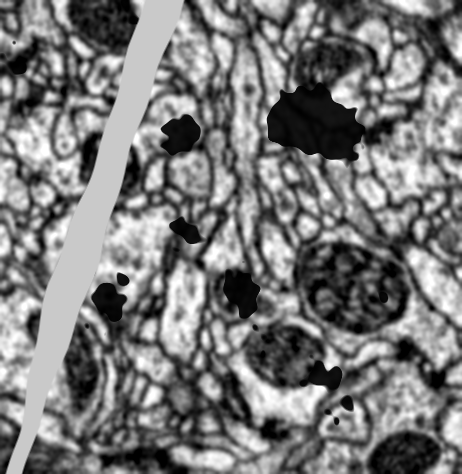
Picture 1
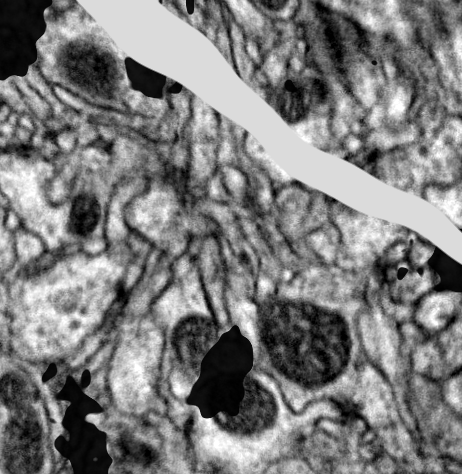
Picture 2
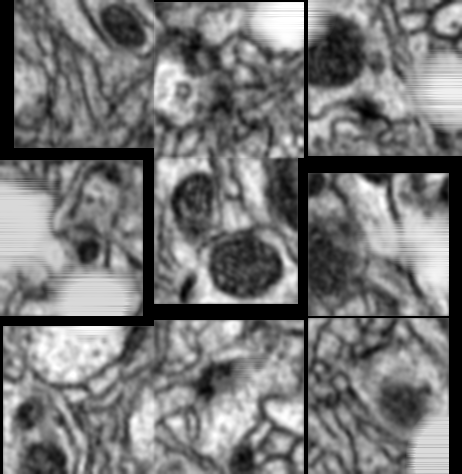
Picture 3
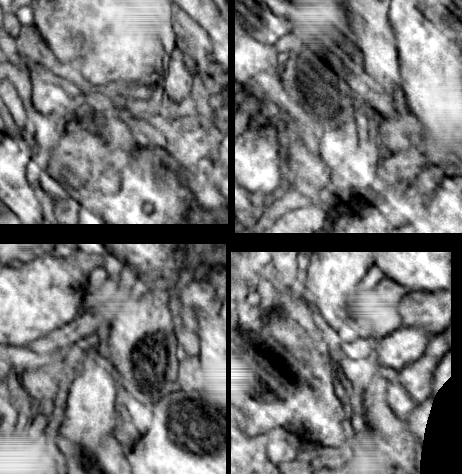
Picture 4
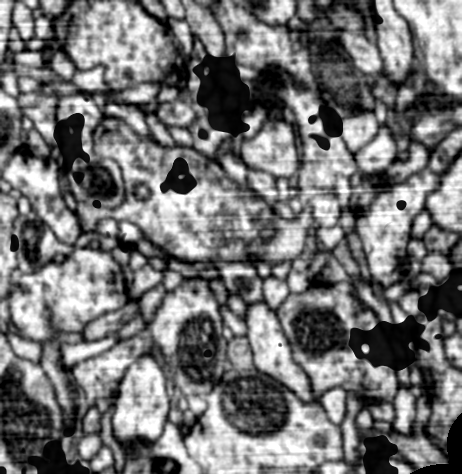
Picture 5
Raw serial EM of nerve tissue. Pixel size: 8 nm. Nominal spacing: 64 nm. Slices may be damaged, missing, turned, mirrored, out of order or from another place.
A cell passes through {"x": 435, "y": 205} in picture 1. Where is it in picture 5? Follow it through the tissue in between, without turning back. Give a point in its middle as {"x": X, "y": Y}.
{"x": 421, "y": 225}

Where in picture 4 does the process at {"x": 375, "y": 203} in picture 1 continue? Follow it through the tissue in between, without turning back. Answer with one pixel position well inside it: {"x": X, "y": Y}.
{"x": 286, "y": 260}

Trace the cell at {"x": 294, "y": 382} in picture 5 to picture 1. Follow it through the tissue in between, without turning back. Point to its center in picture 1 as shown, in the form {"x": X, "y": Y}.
{"x": 277, "y": 253}

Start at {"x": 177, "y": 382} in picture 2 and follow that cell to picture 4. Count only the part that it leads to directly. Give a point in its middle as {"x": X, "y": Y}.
{"x": 142, "y": 418}

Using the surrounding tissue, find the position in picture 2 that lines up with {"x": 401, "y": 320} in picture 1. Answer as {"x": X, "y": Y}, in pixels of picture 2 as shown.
{"x": 343, "y": 378}

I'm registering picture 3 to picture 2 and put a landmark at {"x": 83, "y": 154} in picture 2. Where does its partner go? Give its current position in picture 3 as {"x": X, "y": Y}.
{"x": 84, "y": 182}

